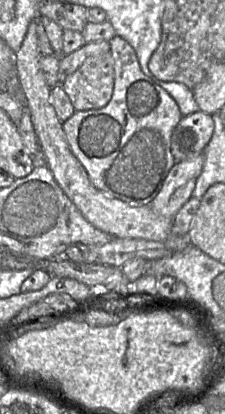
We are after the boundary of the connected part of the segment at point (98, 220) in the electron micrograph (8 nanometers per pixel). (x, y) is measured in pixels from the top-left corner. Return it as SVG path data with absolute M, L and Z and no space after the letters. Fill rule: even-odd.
M37 19L30 22L21 48L16 52L16 73L40 147L46 157L46 164L55 180L82 215L96 228L119 238L141 238L152 241L167 239L173 232L172 219L161 216L150 205L132 206L97 189L90 181L84 166L73 154L63 123L51 103L51 87L46 83L40 68L42 54L38 46L37 22Z

